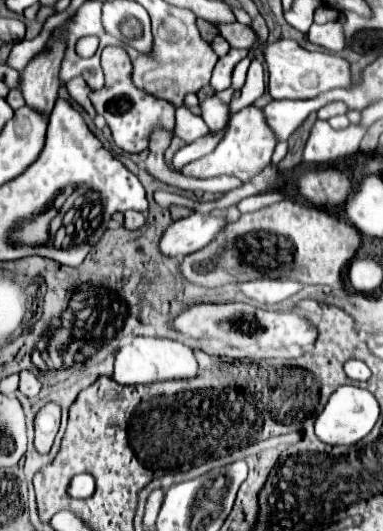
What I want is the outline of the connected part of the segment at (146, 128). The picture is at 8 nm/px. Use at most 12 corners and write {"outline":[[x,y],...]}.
{"outline":[[105,47],[105,85],[91,103],[127,153],[155,129],[175,133],[175,107],[135,87],[123,47]]}

